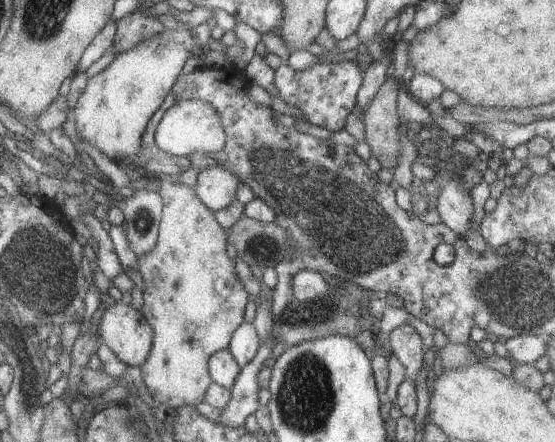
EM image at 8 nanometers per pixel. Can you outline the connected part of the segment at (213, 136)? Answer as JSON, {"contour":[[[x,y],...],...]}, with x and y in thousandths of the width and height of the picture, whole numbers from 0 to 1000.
{"contour":[[[332,226],[310,240],[283,292],[283,326],[315,353],[362,351],[395,344],[405,326],[402,278],[384,242],[368,226]]]}

